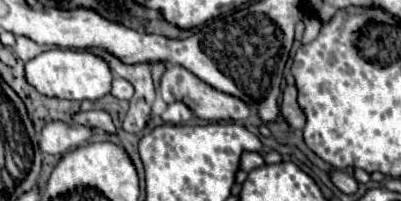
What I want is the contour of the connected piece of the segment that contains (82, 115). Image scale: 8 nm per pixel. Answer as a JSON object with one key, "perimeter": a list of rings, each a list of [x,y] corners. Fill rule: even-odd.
{"perimeter":[[[91,110],[91,112],[79,112],[75,114],[75,122],[89,126],[89,128],[101,128],[109,134],[117,134],[117,128],[111,122],[111,116],[103,110]]]}

